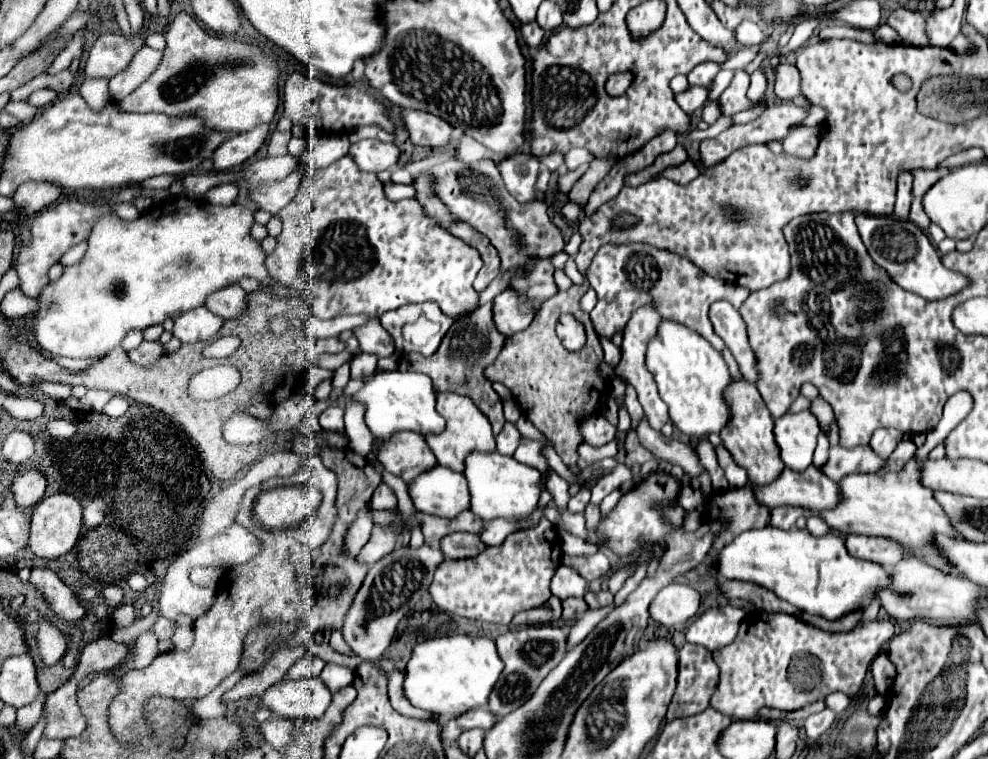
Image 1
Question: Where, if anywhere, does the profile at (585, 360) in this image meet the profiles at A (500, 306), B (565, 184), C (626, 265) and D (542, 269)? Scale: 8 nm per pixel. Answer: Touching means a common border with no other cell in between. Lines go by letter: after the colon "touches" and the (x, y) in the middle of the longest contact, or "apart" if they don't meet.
A: touches (529, 324)
B: apart
C: touches (593, 326)
D: touches (551, 296)

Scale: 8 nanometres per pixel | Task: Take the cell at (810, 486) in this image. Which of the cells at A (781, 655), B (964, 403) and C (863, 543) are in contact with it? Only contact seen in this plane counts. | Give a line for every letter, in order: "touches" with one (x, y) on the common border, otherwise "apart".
A: apart
B: touches (809, 509)
C: apart

